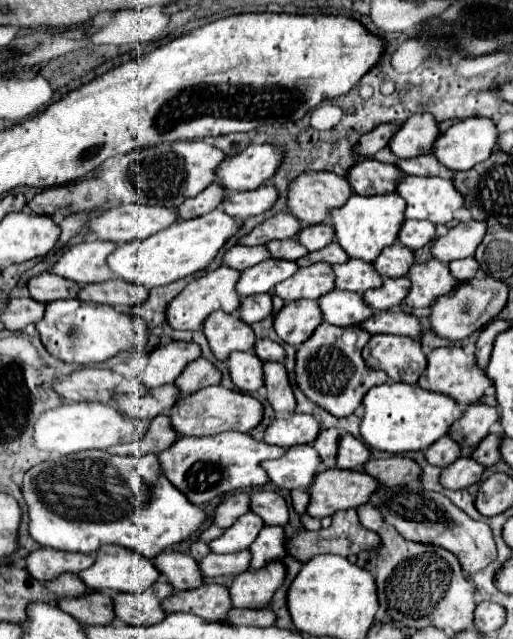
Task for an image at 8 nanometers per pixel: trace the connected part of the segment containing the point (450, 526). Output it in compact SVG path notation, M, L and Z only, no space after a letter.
M380 485L376 493L372 493L370 503L380 511L384 523L392 525L404 539L434 543L450 549L458 557L462 569L466 569L470 575L484 569L492 559L496 559L496 545L490 527L482 521L470 519L442 493L424 491L408 485L398 485L398 489L388 489Z

